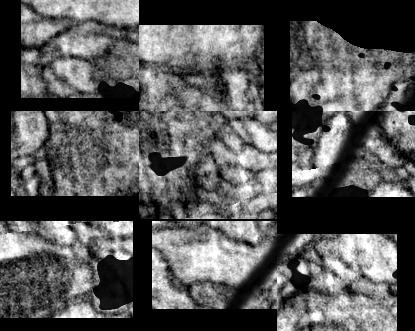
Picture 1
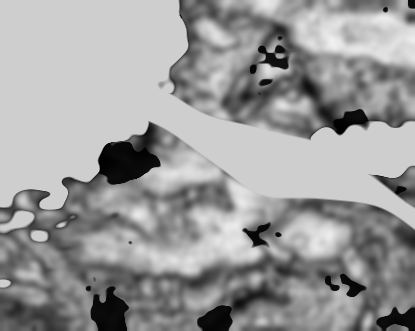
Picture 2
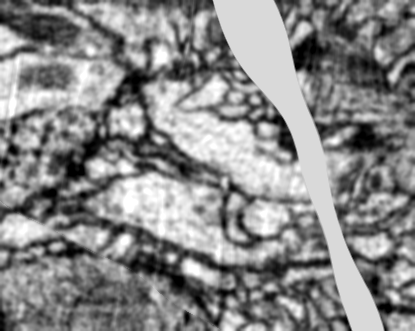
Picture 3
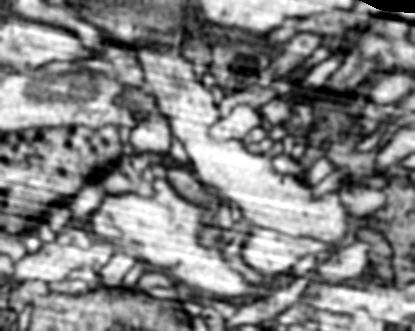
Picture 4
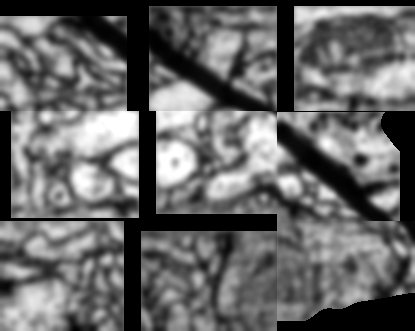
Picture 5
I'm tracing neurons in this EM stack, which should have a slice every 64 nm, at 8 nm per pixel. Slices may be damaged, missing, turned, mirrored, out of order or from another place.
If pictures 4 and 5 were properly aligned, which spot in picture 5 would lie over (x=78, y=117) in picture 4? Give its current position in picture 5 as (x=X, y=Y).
(x=323, y=86)

